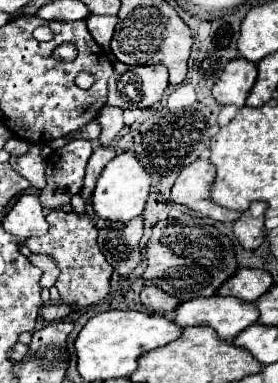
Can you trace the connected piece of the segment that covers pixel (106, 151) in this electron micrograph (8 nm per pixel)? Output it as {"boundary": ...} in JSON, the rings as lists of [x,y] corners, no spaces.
{"boundary":[[[97,145],[93,149],[93,155],[91,155],[91,169],[87,169],[87,175],[85,175],[85,185],[81,189],[81,197],[87,201],[91,195],[93,195],[93,189],[95,189],[95,183],[97,183],[97,177],[101,175],[101,171],[105,169],[105,165],[115,157],[115,149],[113,147],[103,147],[103,145]]]}

